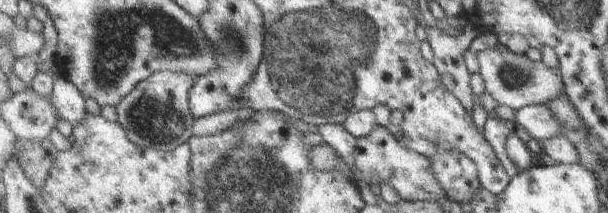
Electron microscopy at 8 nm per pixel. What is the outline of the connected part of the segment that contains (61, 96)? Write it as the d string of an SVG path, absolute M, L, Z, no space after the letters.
M65 76L58 77L53 82L52 93L53 103L61 118L67 120L72 127L77 127L87 119L87 107L85 98L79 88L70 82Z

